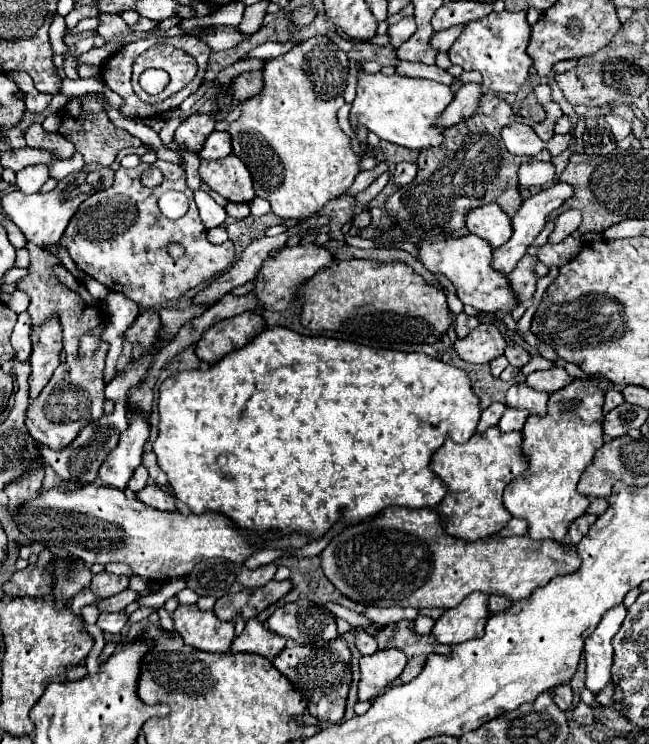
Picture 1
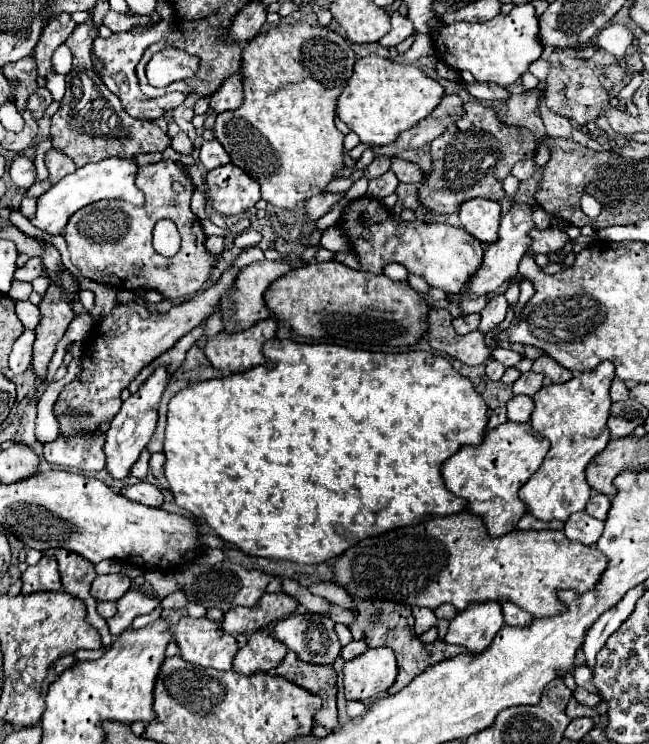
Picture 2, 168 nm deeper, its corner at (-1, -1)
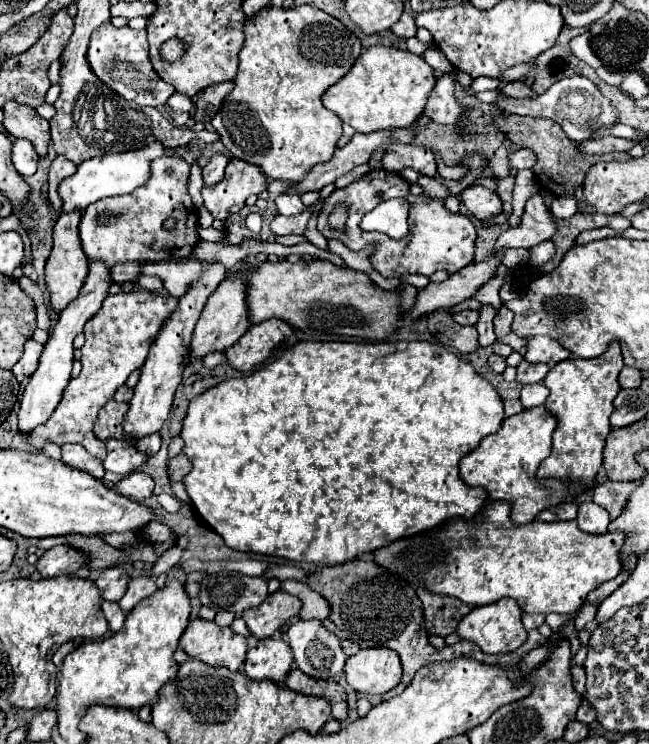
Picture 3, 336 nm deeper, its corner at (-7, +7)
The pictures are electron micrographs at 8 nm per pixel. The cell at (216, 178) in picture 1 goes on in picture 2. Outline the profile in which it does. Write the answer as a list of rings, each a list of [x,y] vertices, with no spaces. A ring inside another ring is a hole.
[[[235,164],[209,170],[205,180],[209,184],[211,206],[221,214],[247,212],[247,208],[253,208],[255,202],[261,200],[259,184]]]

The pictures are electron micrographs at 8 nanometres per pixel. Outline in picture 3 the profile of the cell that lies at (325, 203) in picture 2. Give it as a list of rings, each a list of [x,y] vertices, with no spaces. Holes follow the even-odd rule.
[[[301,212],[297,216],[275,216],[269,224],[269,228],[273,230],[273,234],[281,236],[281,234],[303,234],[307,220],[309,220],[309,212]]]

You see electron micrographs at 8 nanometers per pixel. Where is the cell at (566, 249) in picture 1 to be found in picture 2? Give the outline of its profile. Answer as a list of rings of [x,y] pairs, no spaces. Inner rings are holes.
[[[547,228],[547,230],[533,230],[531,232],[533,244],[531,250],[535,254],[555,254],[561,248],[565,248],[565,244],[569,242],[569,236],[565,234],[565,230],[557,230],[557,228]]]

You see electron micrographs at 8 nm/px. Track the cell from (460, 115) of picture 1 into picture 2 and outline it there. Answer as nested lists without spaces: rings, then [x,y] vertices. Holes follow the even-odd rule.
[[[457,94],[443,96],[441,104],[425,120],[421,120],[409,132],[403,132],[397,142],[387,144],[387,146],[377,146],[375,152],[377,154],[383,154],[383,156],[393,156],[393,154],[397,154],[401,150],[425,146],[433,138],[441,136],[441,132],[445,132],[445,128],[449,128],[451,124],[455,124],[463,116],[463,112],[465,110],[463,110],[461,96],[457,96]]]

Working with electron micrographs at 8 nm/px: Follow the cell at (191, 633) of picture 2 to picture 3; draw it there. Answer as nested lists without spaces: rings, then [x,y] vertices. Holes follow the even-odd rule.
[[[195,618],[183,632],[179,648],[207,666],[227,666],[227,670],[237,672],[245,662],[249,646],[247,638],[235,634],[231,628],[219,628],[215,622]]]

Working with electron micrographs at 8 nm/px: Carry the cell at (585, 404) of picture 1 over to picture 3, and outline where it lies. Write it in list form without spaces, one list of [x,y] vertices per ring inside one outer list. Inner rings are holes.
[[[611,342],[609,350],[597,358],[583,360],[571,358],[555,364],[545,376],[543,384],[549,388],[545,400],[547,410],[557,416],[557,428],[553,432],[553,452],[539,466],[539,476],[551,476],[561,480],[581,480],[591,486],[601,464],[605,438],[611,432],[609,416],[613,412],[613,400],[619,392],[619,372],[623,370],[623,356],[619,342]]]

